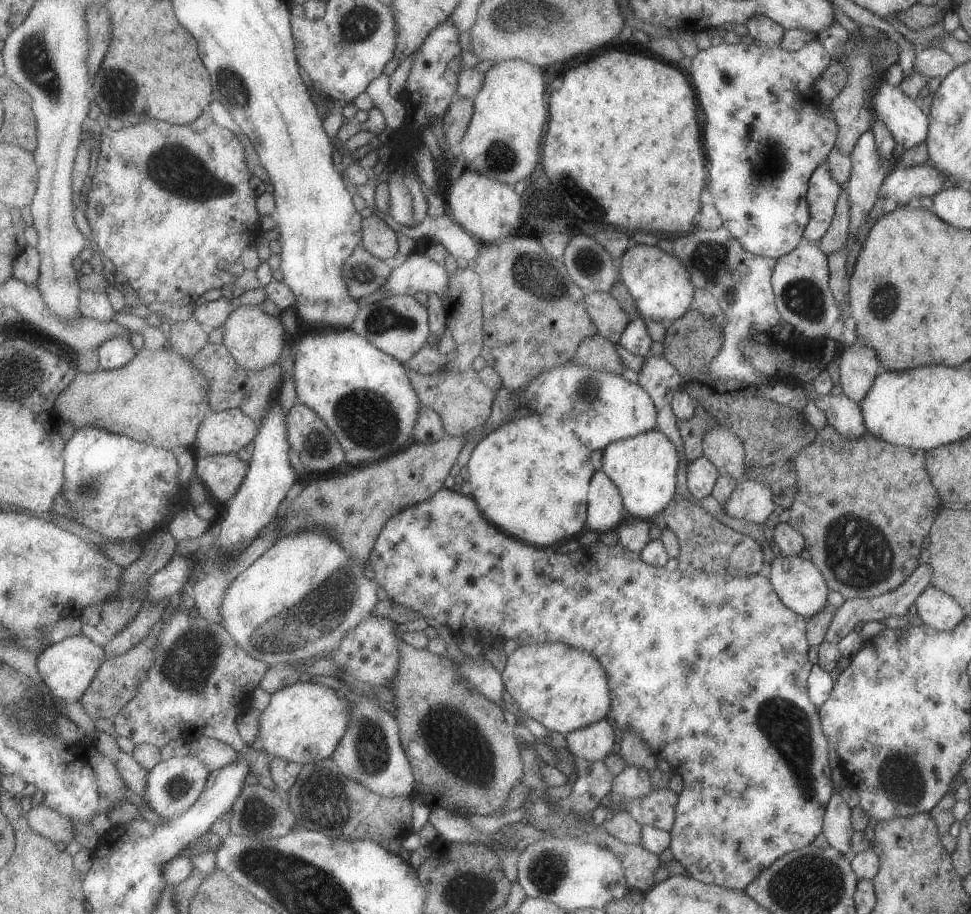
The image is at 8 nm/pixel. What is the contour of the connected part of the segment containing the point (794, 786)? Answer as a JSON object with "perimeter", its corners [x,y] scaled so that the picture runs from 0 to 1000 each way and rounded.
{"perimeter":[[[456,534],[451,536],[441,548],[435,549],[434,551],[423,553],[420,557],[414,558],[409,561],[404,568],[401,568],[391,588],[388,590],[387,596],[384,598],[383,605],[381,606],[380,619],[382,621],[383,630],[391,639],[391,641],[400,649],[402,656],[409,660],[411,663],[422,665],[425,670],[429,670],[432,674],[438,677],[448,678],[456,685],[462,687],[465,694],[474,699],[483,697],[483,694],[487,698],[502,698],[508,700],[508,698],[530,698],[539,707],[546,705],[557,705],[562,702],[582,702],[582,705],[588,705],[590,709],[596,709],[596,711],[605,713],[610,717],[611,720],[619,720],[617,722],[618,728],[621,730],[622,737],[625,740],[626,754],[628,755],[628,776],[626,777],[625,784],[628,789],[633,790],[633,794],[642,803],[645,800],[656,802],[669,818],[670,823],[677,828],[684,830],[687,835],[692,838],[692,846],[699,847],[702,851],[702,864],[698,869],[698,876],[696,877],[694,887],[695,895],[692,905],[689,908],[690,922],[688,929],[692,932],[692,939],[699,942],[703,950],[706,952],[705,956],[712,961],[719,963],[723,966],[730,966],[742,969],[743,972],[753,974],[766,974],[766,969],[770,968],[783,955],[783,952],[789,951],[796,942],[799,942],[805,934],[812,933],[813,931],[827,928],[837,920],[837,918],[847,910],[847,895],[850,888],[851,880],[854,877],[856,868],[858,867],[856,860],[856,842],[852,835],[852,825],[854,825],[854,815],[850,804],[847,802],[844,795],[844,786],[842,784],[842,774],[840,774],[834,766],[830,754],[830,742],[836,728],[831,721],[831,710],[834,707],[830,697],[830,677],[825,673],[818,671],[814,665],[811,665],[805,656],[800,652],[800,649],[796,646],[792,633],[788,630],[782,630],[782,628],[756,631],[749,627],[731,627],[718,625],[711,629],[703,629],[698,623],[693,625],[687,625],[685,620],[670,619],[659,611],[658,605],[650,604],[643,597],[640,597],[636,593],[630,598],[621,595],[619,592],[609,594],[608,596],[597,597],[597,600],[586,606],[576,606],[572,604],[570,600],[553,600],[550,595],[538,592],[532,588],[528,588],[521,583],[518,579],[515,579],[512,574],[508,573],[501,565],[498,559],[494,557],[492,549],[487,545],[486,540],[479,540],[479,538],[469,536],[462,536],[462,534]]]}

